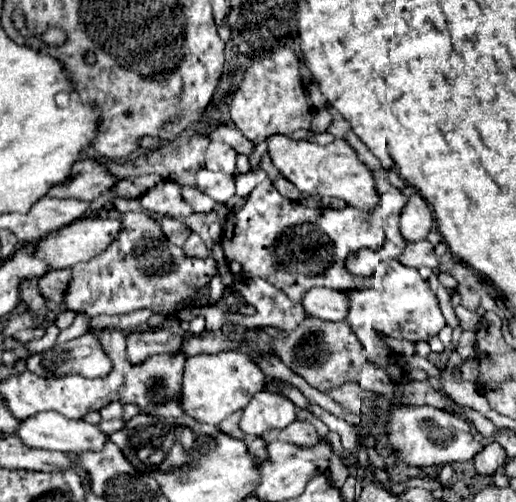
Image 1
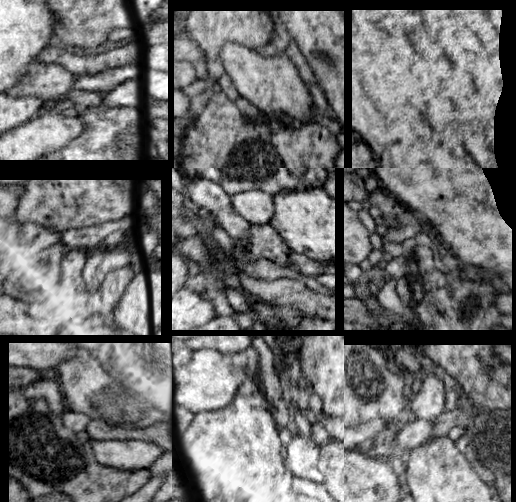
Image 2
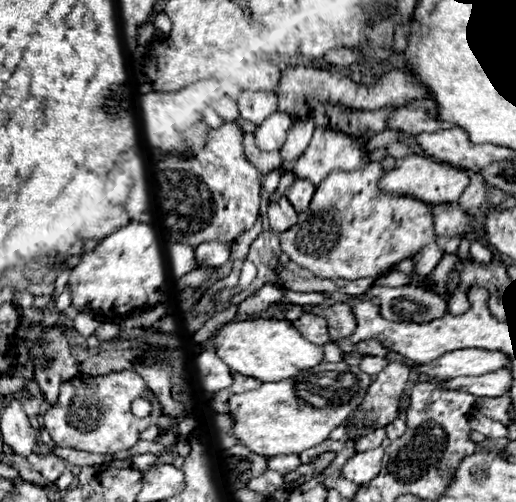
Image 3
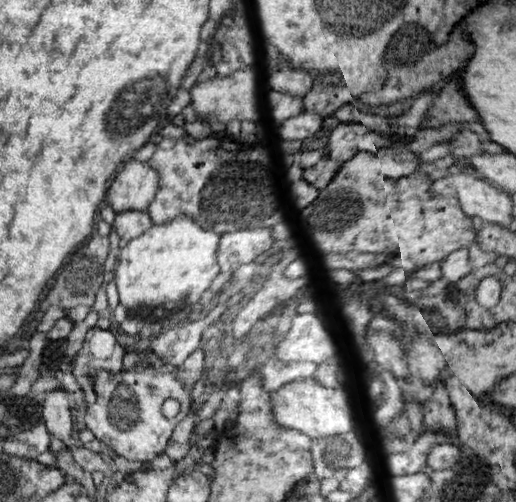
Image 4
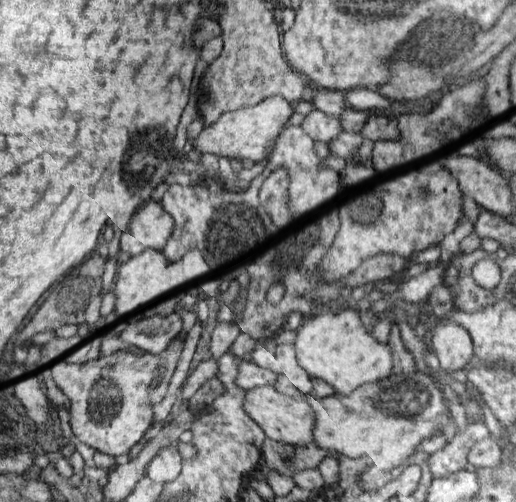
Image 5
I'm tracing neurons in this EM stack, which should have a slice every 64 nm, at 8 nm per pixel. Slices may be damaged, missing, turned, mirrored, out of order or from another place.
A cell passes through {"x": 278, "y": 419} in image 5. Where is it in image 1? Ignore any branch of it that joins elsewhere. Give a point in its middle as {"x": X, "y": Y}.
{"x": 284, "y": 476}

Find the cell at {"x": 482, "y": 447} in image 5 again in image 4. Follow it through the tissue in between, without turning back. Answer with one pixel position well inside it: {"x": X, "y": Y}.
{"x": 442, "y": 457}

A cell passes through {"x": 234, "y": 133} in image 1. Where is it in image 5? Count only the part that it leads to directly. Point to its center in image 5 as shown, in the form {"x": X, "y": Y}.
{"x": 331, "y": 103}

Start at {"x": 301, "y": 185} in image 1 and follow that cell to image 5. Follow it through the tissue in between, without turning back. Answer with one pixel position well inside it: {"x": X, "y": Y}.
{"x": 244, "y": 134}

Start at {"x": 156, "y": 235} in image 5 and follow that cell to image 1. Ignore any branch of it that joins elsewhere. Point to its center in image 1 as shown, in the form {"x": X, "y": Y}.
{"x": 417, "y": 219}

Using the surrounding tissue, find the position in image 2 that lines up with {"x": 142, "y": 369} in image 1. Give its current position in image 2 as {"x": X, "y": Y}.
{"x": 98, "y": 283}

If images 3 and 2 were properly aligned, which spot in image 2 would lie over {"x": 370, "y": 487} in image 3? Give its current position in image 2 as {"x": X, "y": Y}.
{"x": 105, "y": 477}

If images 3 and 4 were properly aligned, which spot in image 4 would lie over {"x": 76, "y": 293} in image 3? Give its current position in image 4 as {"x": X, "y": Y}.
{"x": 117, "y": 302}

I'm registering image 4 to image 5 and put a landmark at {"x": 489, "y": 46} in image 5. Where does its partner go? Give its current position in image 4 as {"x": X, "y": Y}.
{"x": 450, "y": 55}

